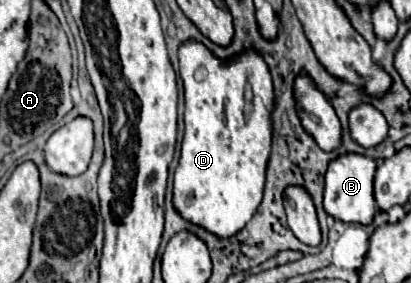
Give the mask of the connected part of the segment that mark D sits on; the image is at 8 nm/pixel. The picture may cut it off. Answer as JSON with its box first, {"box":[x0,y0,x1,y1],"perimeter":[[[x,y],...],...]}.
{"box":[172,41,272,237],"perimeter":[[[188,41],[180,45],[178,55],[186,111],[172,205],[182,219],[204,227],[216,237],[232,237],[250,221],[262,201],[272,139],[272,77],[254,51],[222,63],[202,43]]]}

